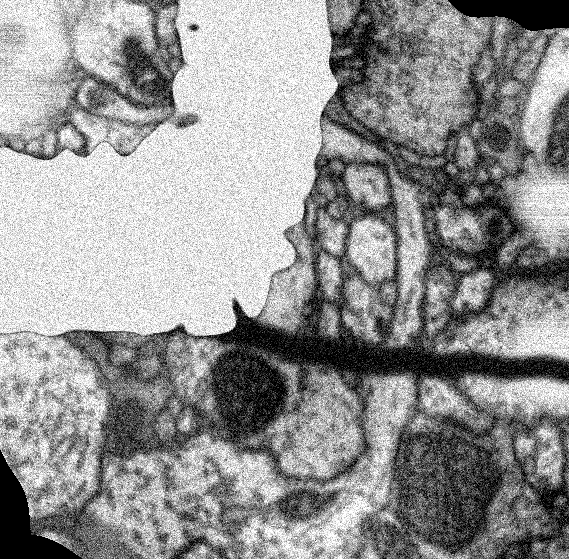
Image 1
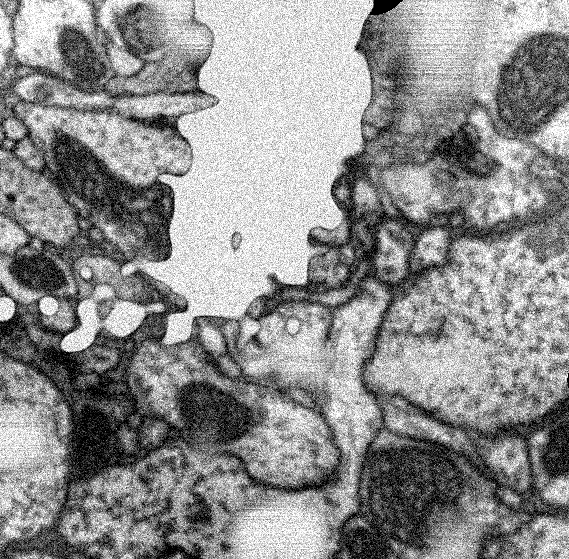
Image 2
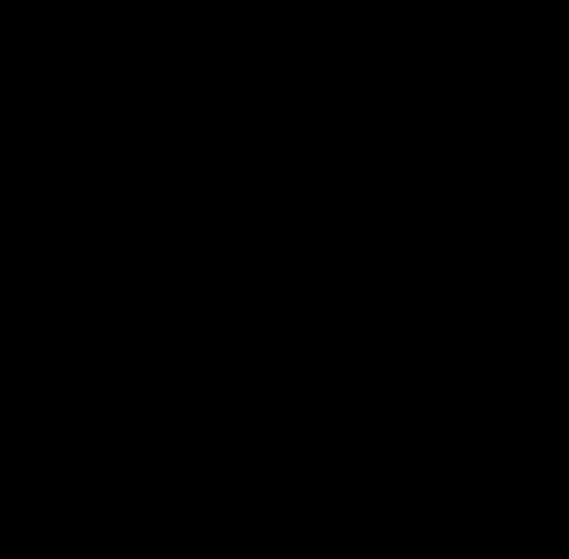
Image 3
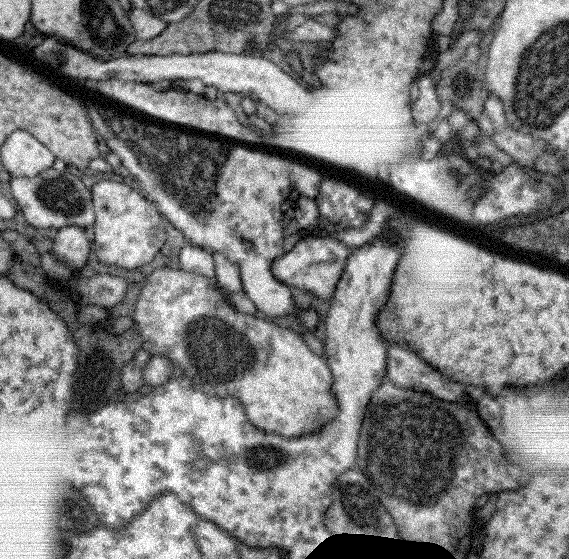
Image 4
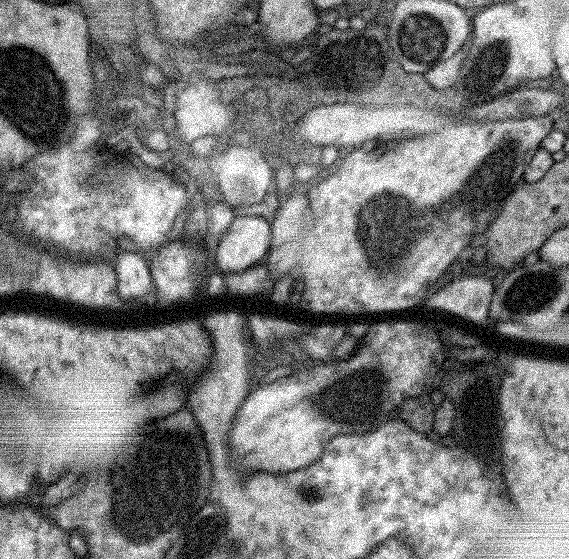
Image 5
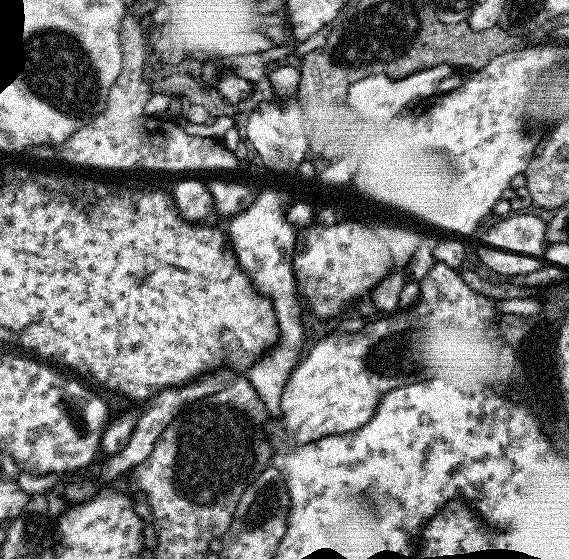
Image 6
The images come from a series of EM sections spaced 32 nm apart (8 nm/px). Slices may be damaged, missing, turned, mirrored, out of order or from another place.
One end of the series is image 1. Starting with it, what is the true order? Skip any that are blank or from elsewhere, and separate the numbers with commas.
1, 4, 2, 5, 6

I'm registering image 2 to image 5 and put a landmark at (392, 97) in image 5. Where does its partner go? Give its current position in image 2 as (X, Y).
(174, 86)

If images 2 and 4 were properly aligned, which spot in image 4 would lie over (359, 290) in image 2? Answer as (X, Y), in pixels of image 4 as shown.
(379, 228)

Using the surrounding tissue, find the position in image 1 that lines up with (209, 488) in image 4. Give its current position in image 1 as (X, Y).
(244, 540)

